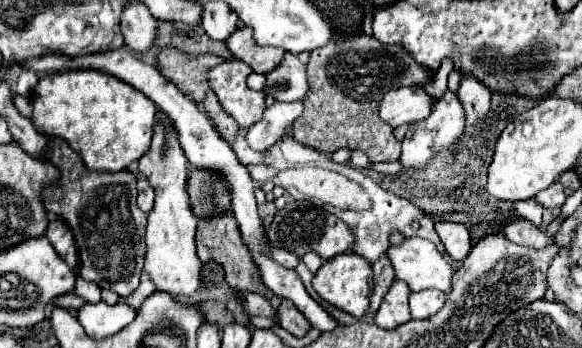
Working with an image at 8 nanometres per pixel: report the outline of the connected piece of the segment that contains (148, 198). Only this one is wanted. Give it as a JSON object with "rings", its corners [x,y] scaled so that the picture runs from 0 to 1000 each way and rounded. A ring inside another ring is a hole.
{"rings":[[[237,506],[237,592],[247,609],[258,609],[258,598],[265,592],[265,546],[247,506]]]}

